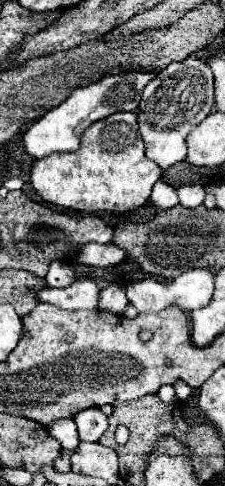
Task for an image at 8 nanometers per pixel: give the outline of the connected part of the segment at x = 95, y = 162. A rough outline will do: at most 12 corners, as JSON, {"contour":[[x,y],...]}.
{"contour":[[135,113],[85,129],[77,151],[31,167],[43,201],[135,211],[161,167]]}

